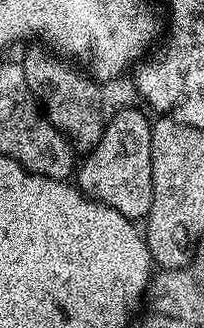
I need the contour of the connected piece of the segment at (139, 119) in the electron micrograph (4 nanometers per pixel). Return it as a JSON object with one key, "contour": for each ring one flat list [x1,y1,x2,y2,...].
{"contour":[[125,107,112,116,106,118,105,128,101,139,91,148,80,160,75,171,76,186,89,198,123,213,123,217,134,221,141,221,146,218,151,209,153,200,153,182,151,181,151,129,153,124,150,116,145,116,137,107]]}

